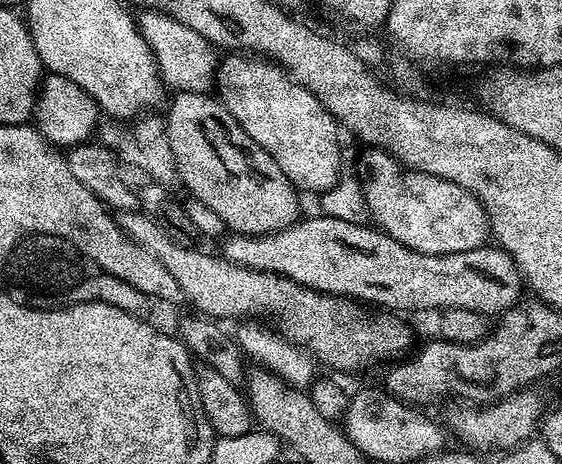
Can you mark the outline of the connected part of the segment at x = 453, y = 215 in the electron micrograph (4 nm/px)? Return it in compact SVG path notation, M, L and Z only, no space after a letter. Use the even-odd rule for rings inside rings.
M371 147L360 164L366 167L364 191L369 219L396 242L424 254L452 254L483 247L488 240L488 221L482 203L468 190L436 178L427 172L408 168L385 152Z

